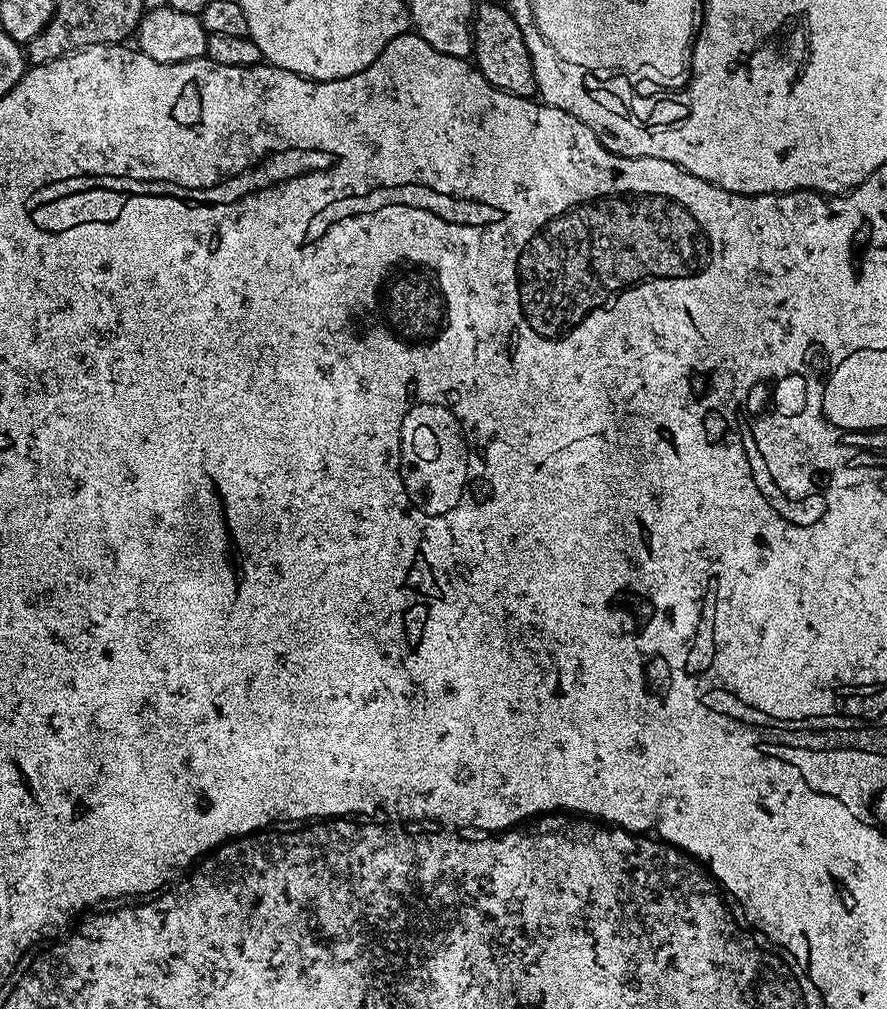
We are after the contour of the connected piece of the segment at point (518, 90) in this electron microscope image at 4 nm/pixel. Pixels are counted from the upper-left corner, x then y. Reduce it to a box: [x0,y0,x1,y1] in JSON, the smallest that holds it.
[472,4,537,98]

